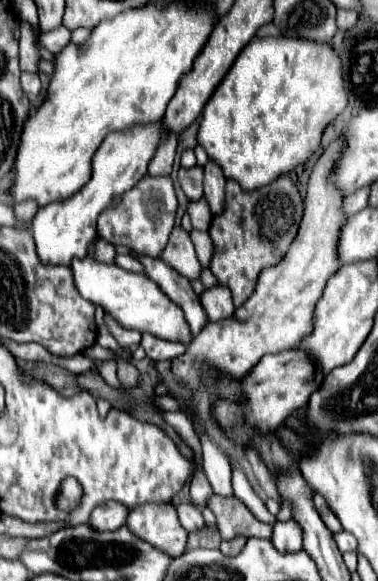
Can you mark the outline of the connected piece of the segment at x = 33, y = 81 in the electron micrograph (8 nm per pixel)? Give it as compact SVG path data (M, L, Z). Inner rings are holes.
M24 72L20 80L22 80L22 88L24 88L26 96L34 102L34 100L40 96L40 90L42 90L42 84L40 84L38 74L28 74L28 72Z

